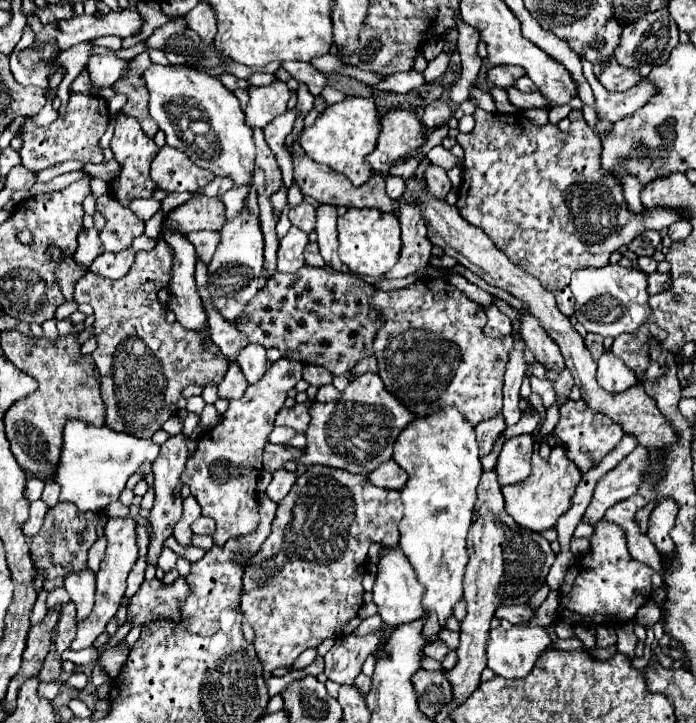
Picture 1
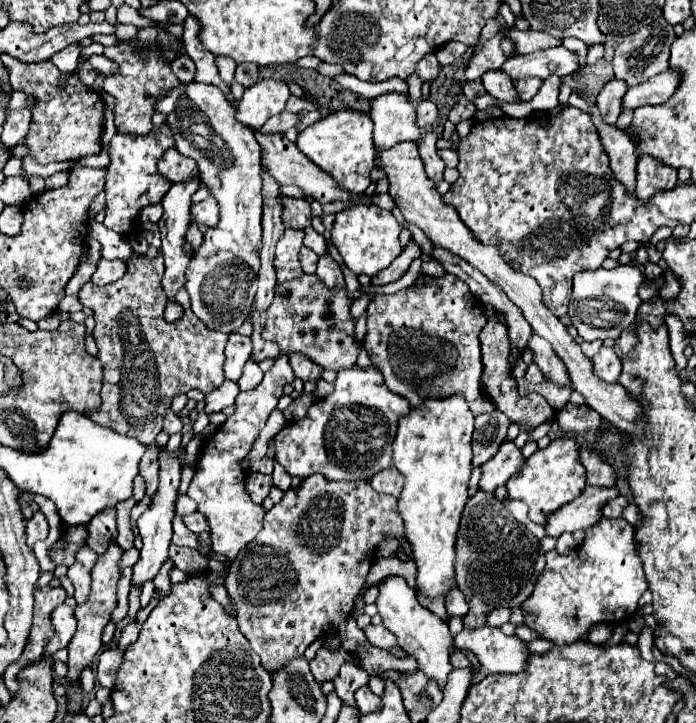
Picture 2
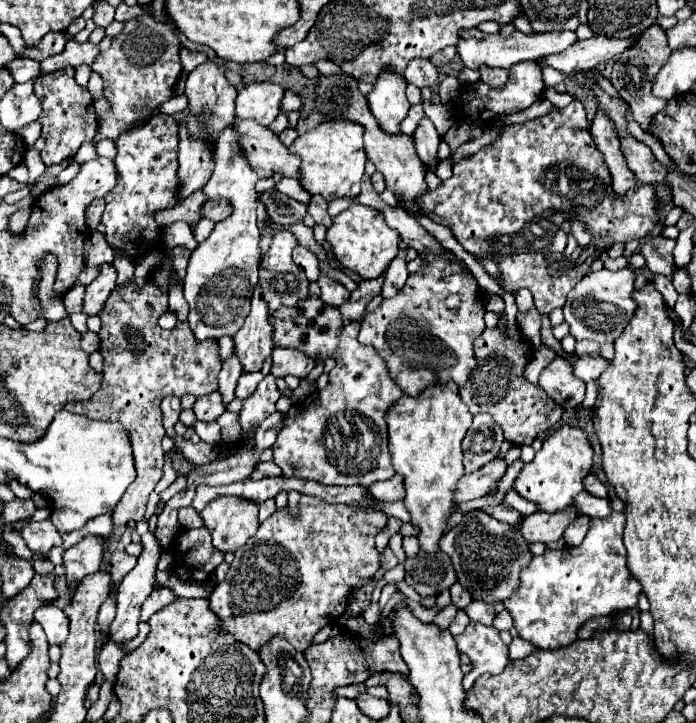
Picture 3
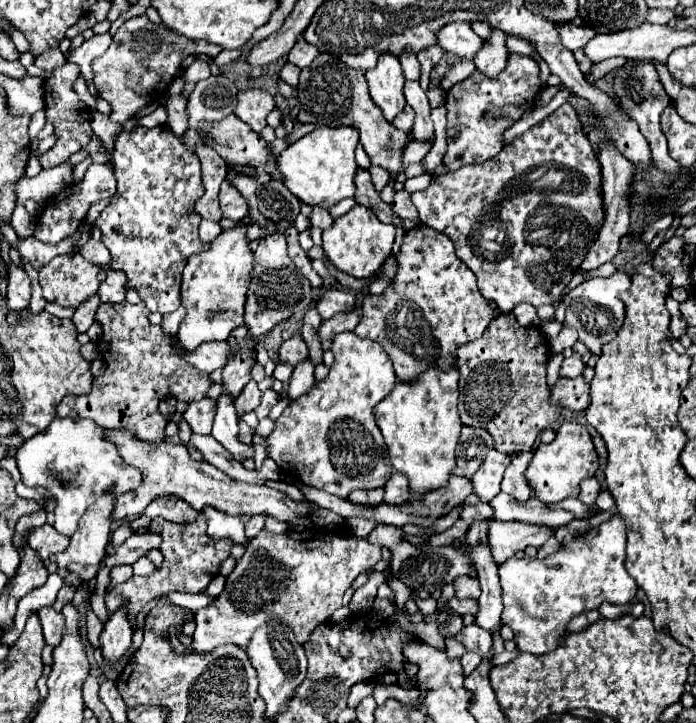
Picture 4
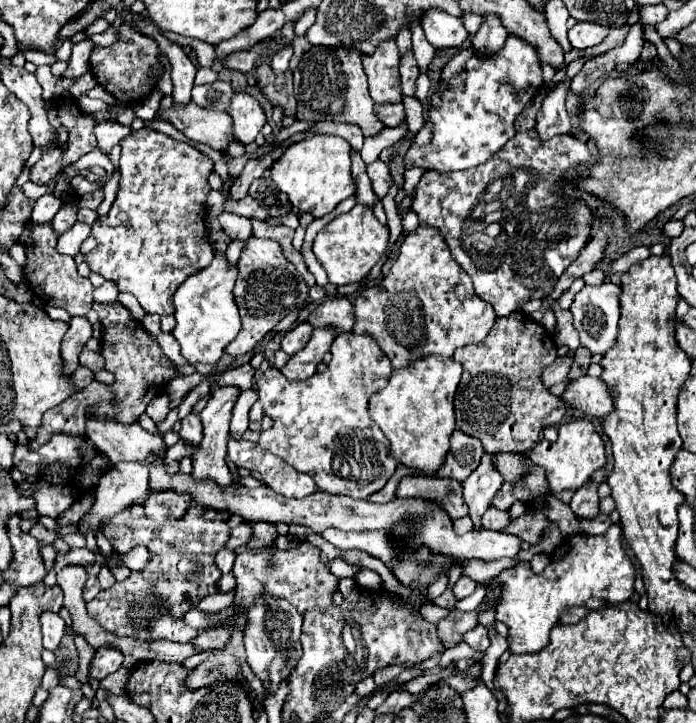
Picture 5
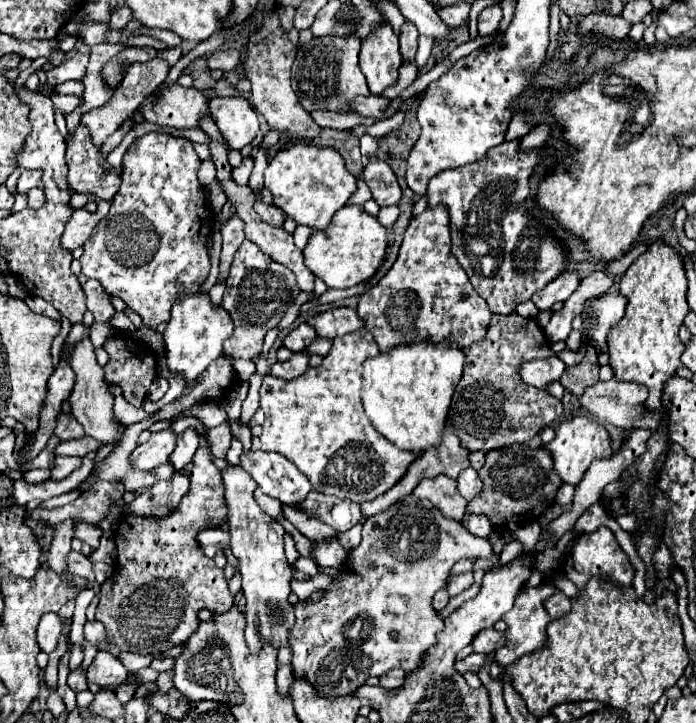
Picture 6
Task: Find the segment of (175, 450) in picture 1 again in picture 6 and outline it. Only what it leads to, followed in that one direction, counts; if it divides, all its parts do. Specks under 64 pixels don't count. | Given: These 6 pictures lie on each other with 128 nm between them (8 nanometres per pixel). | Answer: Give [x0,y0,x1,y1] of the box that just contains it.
[86,652,128,690]

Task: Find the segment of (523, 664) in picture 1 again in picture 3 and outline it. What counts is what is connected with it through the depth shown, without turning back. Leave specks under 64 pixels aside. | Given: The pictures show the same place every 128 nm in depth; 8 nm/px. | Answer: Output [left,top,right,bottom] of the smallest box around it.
[454,622,510,690]

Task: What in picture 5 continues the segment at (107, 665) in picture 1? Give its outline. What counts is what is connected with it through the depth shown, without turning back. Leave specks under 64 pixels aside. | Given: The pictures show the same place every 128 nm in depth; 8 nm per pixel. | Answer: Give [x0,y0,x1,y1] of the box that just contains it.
[196,590,234,612]

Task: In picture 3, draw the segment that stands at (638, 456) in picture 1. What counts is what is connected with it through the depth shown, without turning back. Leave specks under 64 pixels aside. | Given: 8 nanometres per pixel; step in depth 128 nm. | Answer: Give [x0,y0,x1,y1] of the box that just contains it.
[514,506,576,544]

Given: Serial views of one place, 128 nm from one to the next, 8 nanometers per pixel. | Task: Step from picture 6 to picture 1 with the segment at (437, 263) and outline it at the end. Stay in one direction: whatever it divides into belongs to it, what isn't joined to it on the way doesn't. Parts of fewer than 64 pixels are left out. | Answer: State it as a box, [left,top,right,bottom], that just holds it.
[370,278,514,426]

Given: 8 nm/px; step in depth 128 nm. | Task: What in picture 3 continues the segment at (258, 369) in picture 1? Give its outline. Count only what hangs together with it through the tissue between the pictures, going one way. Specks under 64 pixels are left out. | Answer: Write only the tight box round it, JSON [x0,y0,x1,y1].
[236,372,264,400]

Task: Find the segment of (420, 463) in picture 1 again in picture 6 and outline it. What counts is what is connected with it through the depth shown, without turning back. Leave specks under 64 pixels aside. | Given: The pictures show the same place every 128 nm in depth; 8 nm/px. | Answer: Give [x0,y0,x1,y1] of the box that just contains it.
[362,340,464,452]

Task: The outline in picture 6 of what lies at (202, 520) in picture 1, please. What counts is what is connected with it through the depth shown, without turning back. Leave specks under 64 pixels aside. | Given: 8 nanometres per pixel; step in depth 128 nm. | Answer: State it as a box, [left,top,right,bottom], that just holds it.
[128,472,190,518]

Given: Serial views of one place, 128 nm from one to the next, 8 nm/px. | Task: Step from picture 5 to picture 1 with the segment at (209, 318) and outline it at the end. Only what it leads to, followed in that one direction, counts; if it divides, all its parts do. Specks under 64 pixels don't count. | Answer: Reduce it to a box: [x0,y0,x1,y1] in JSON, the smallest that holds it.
[144,64,264,324]

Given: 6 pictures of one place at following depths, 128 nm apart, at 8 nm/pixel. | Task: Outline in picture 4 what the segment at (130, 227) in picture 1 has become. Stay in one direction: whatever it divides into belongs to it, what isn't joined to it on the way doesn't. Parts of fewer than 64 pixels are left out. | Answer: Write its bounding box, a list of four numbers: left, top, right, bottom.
[56,302,210,442]

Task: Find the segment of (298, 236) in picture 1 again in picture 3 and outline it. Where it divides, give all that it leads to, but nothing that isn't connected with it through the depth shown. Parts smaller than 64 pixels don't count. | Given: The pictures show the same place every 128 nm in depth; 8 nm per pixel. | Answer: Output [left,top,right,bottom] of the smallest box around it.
[258,230,308,314]

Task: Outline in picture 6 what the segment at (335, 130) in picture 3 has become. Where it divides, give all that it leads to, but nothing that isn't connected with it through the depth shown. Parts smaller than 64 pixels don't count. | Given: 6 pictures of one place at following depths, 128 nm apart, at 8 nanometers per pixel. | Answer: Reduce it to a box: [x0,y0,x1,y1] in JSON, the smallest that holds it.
[264,146,356,230]

